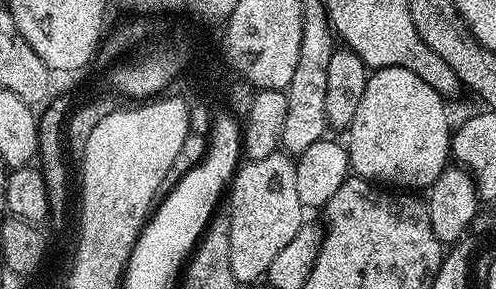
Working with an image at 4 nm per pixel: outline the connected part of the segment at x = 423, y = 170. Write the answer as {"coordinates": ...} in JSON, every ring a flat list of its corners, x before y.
{"coordinates":[[401,66,374,69,367,77,365,94,357,114,345,130,345,147,350,171,363,180,399,190,430,189,451,156,453,124,447,121,444,97,413,70]]}

